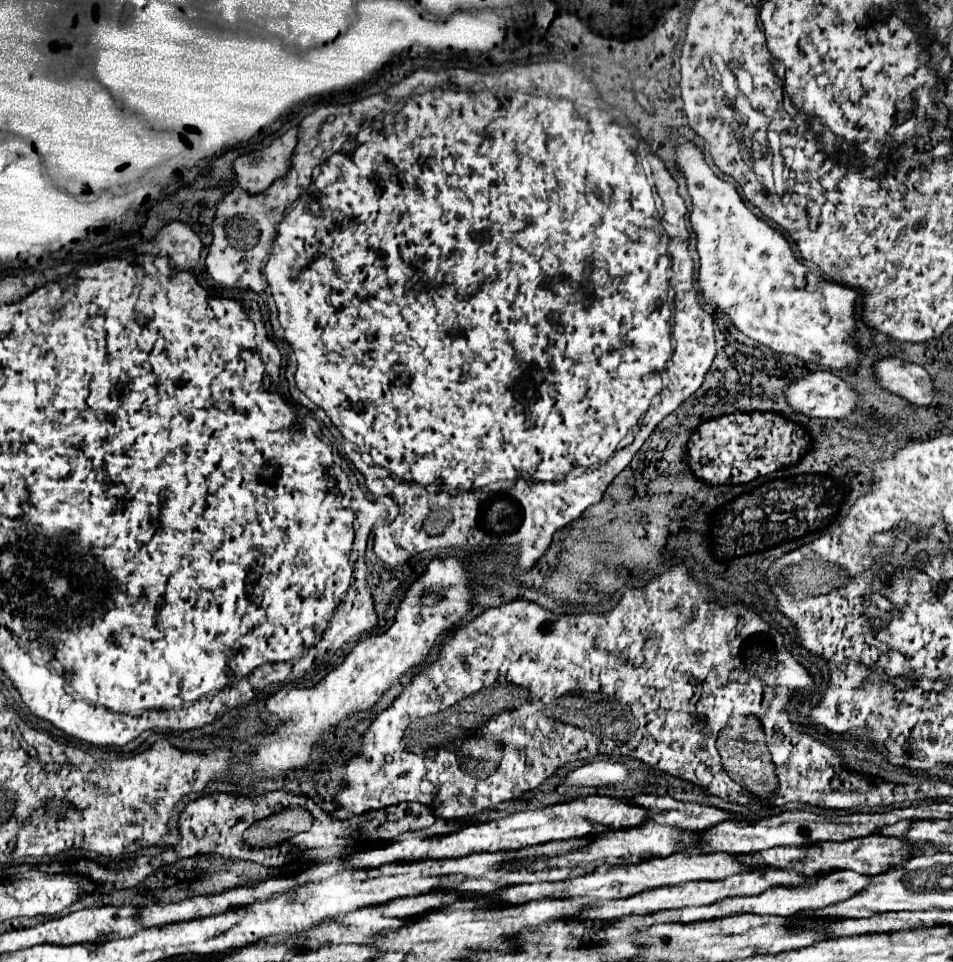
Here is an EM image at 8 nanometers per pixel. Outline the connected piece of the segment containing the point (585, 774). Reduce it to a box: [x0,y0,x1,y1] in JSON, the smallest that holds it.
[563,762,631,786]

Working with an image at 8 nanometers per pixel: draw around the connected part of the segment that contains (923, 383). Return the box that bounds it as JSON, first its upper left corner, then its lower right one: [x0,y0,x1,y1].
[875,358,935,406]

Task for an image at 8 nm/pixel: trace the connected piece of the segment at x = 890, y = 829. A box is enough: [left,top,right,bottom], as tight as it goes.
[881,820,911,836]

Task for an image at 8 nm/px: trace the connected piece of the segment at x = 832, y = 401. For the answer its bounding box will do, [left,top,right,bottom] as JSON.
[783,370,857,418]

